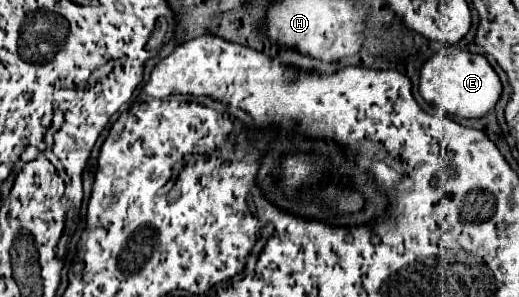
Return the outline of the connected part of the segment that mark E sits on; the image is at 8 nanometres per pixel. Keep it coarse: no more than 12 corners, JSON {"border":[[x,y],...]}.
{"border":[[440,51],[420,95],[446,115],[478,119],[502,95],[484,55]]}

